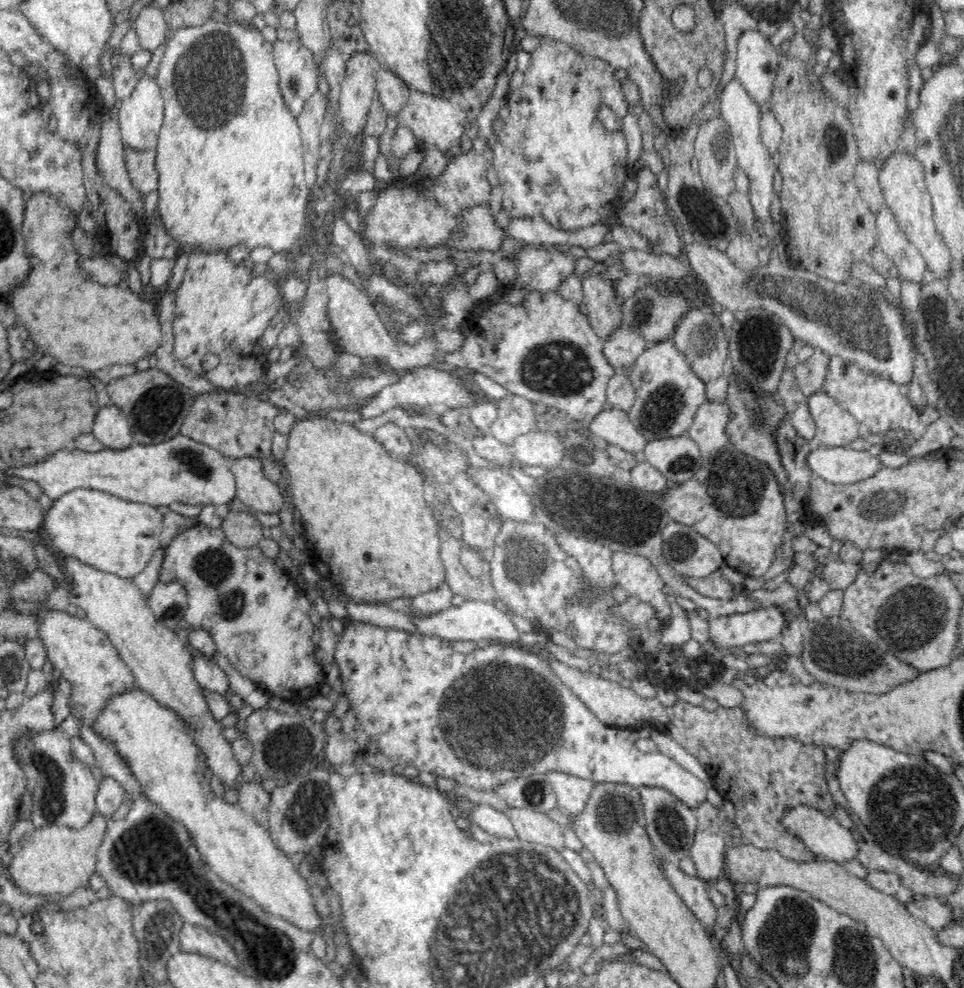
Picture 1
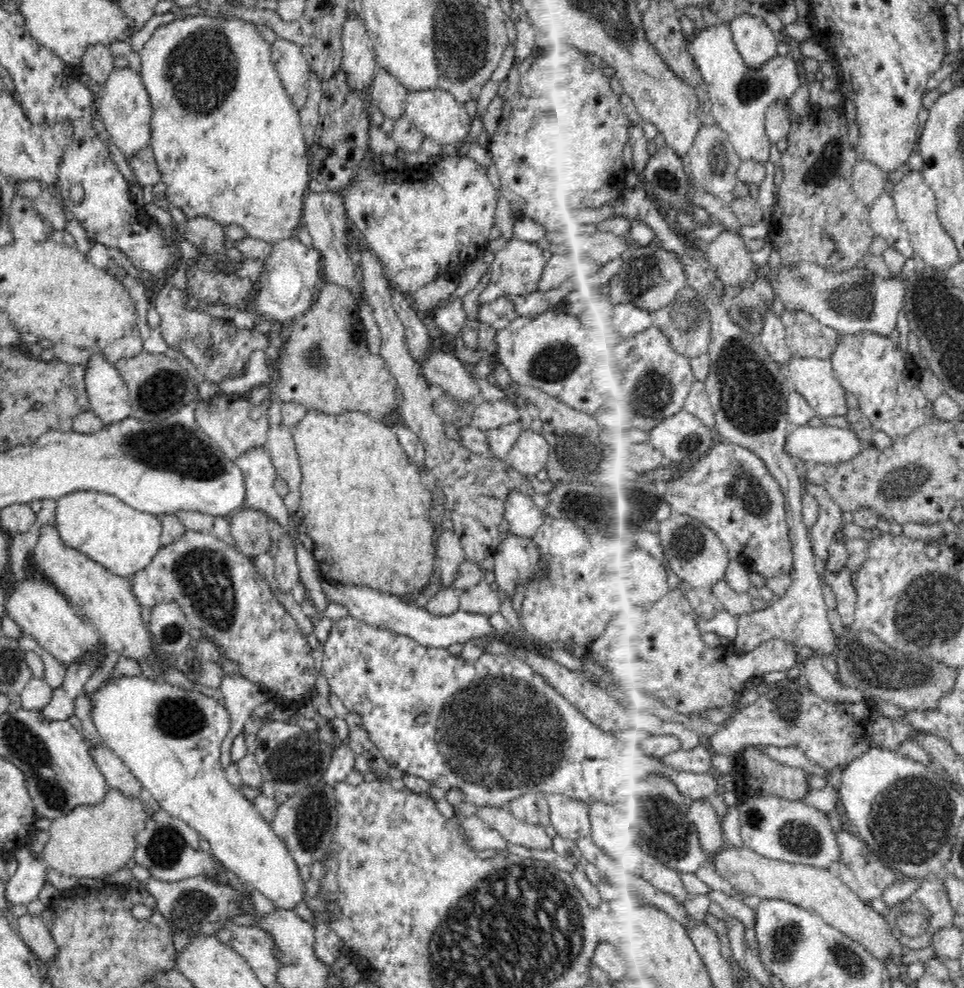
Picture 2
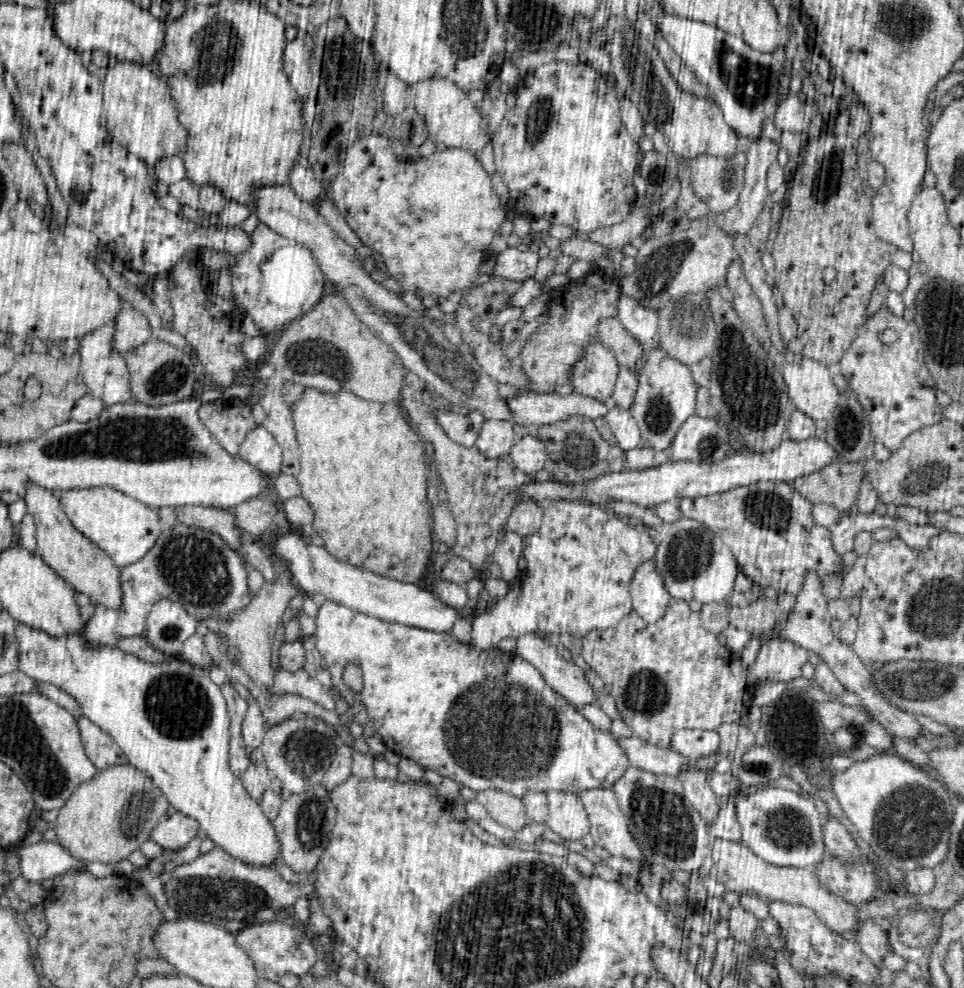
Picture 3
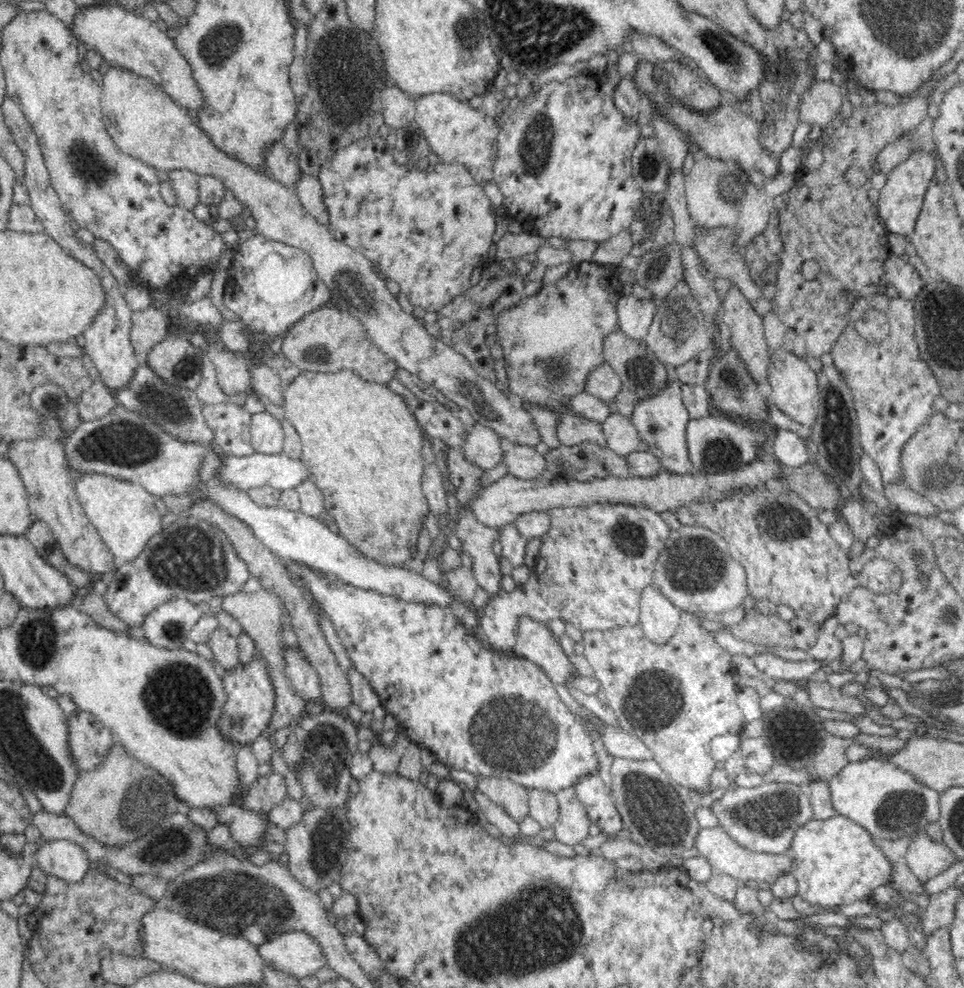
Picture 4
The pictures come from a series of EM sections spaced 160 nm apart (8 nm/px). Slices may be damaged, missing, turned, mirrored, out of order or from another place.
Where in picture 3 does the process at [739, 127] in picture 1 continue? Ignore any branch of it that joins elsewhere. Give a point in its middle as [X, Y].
[745, 83]

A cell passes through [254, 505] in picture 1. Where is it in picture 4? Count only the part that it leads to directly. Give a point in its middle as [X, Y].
[267, 432]

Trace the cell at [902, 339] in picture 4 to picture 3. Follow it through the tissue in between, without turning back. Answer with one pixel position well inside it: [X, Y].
[897, 390]

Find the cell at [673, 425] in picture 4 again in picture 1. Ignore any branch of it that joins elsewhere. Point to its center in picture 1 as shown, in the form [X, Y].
[669, 395]

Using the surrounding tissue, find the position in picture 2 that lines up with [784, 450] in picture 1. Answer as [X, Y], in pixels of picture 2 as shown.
[778, 427]

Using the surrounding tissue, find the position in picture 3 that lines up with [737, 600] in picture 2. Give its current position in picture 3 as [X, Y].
[738, 606]

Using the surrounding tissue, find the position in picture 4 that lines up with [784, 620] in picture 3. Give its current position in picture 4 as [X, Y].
[787, 631]

